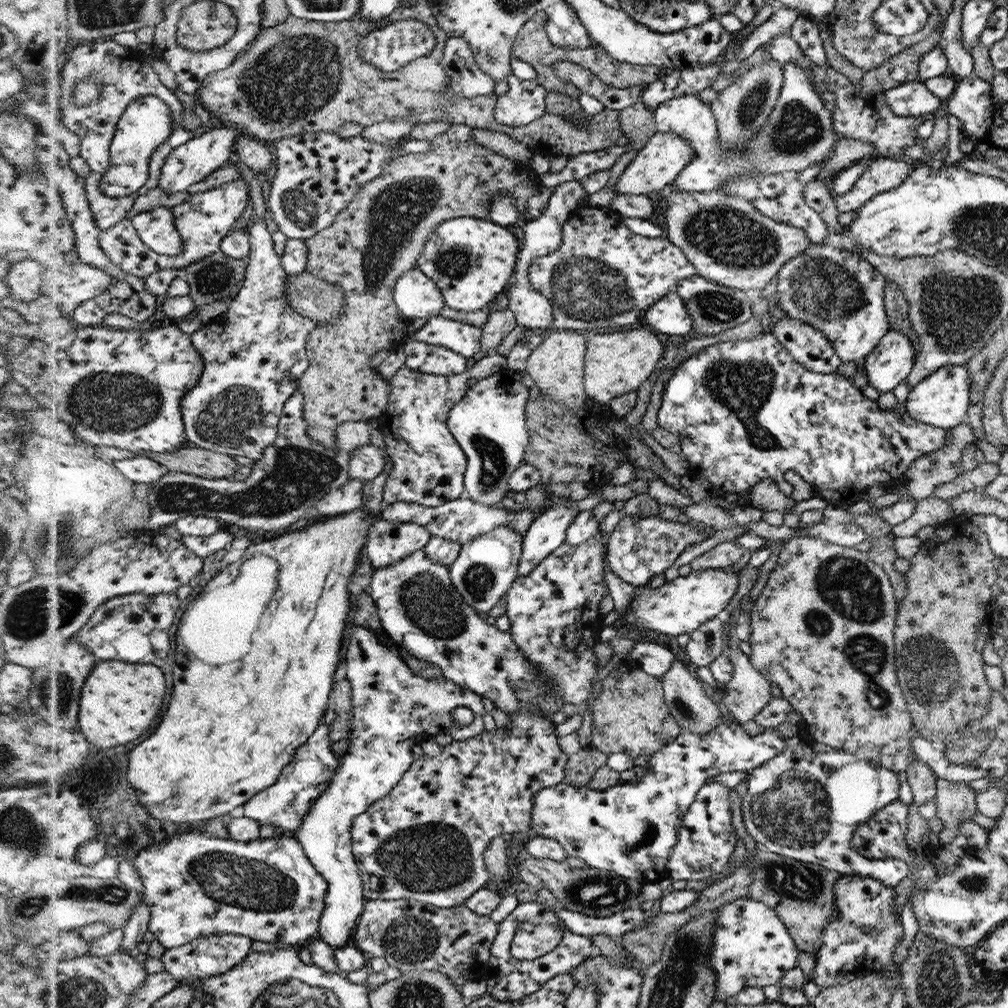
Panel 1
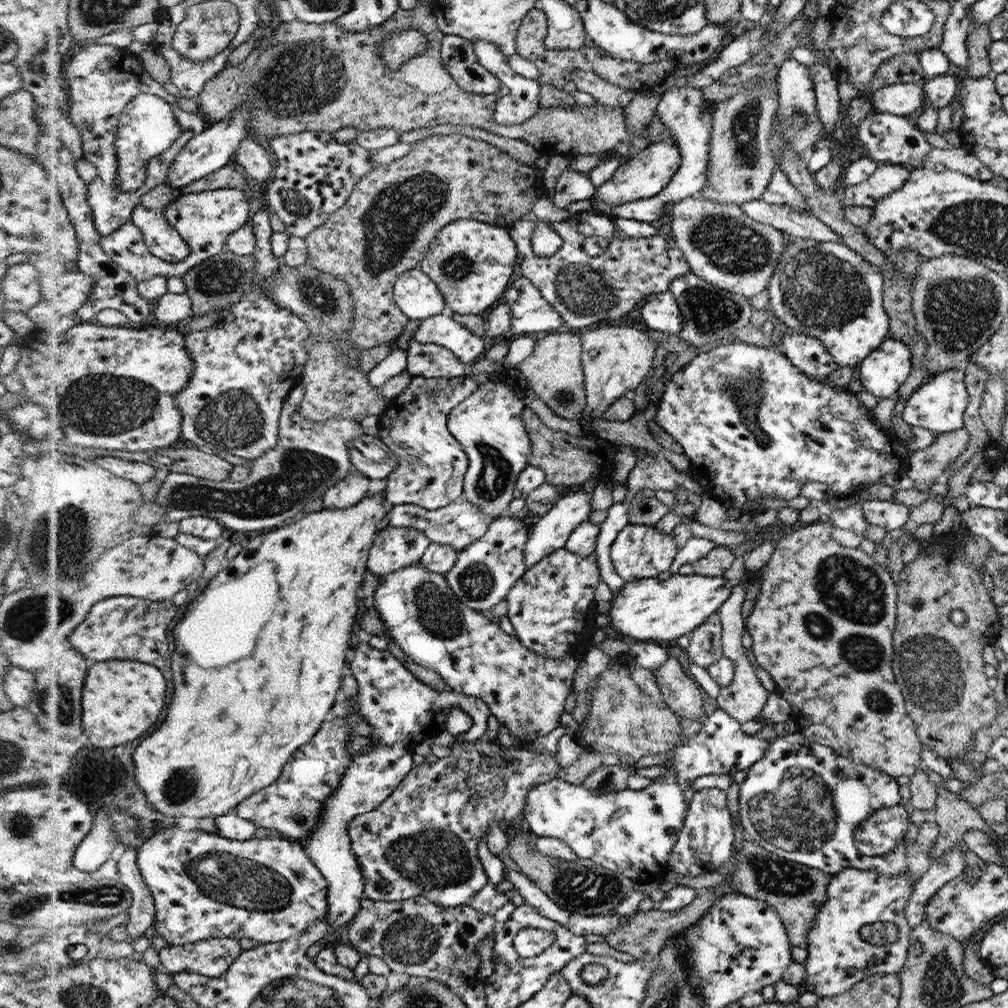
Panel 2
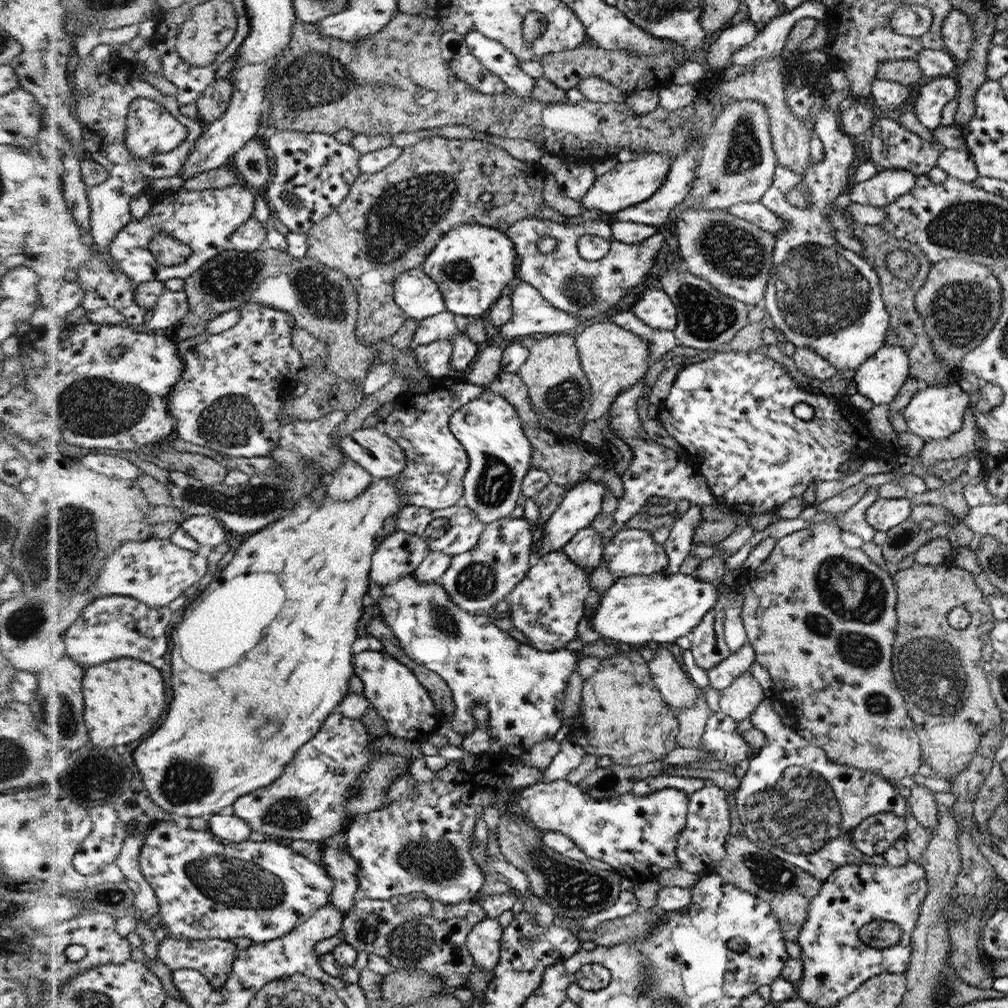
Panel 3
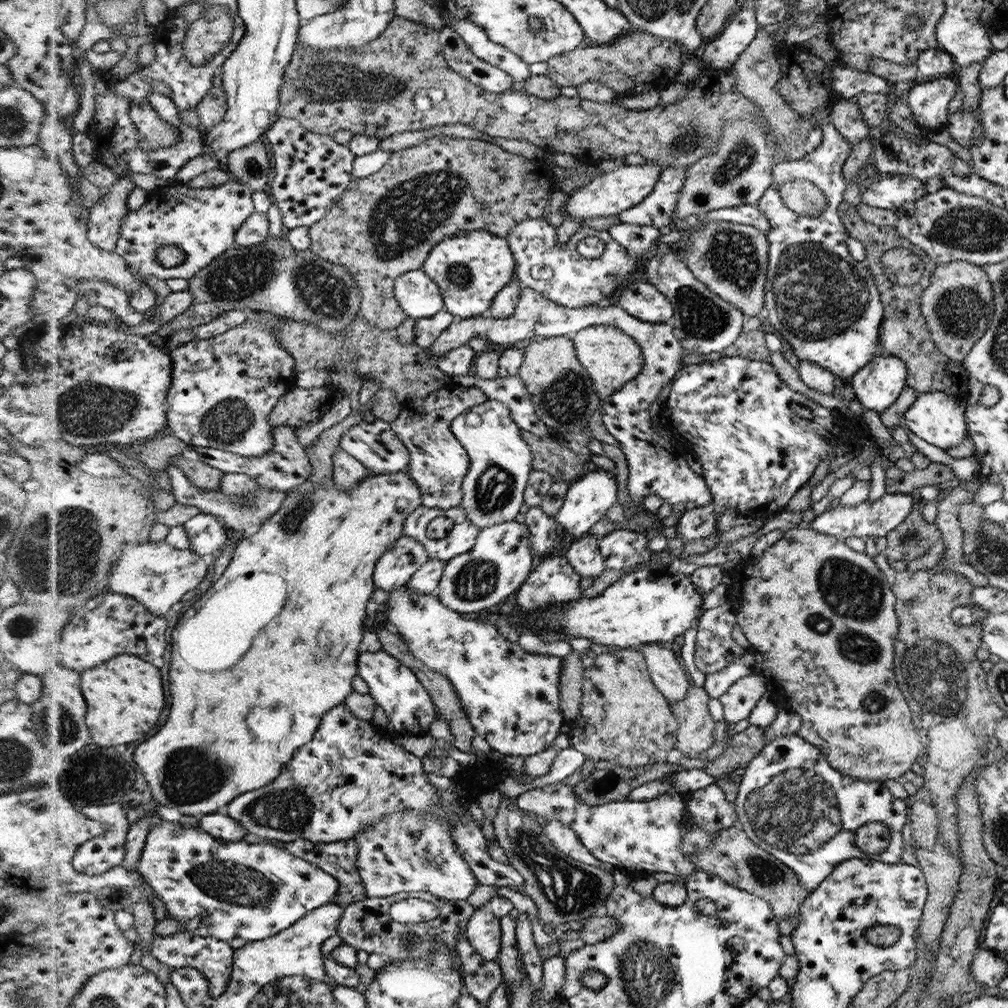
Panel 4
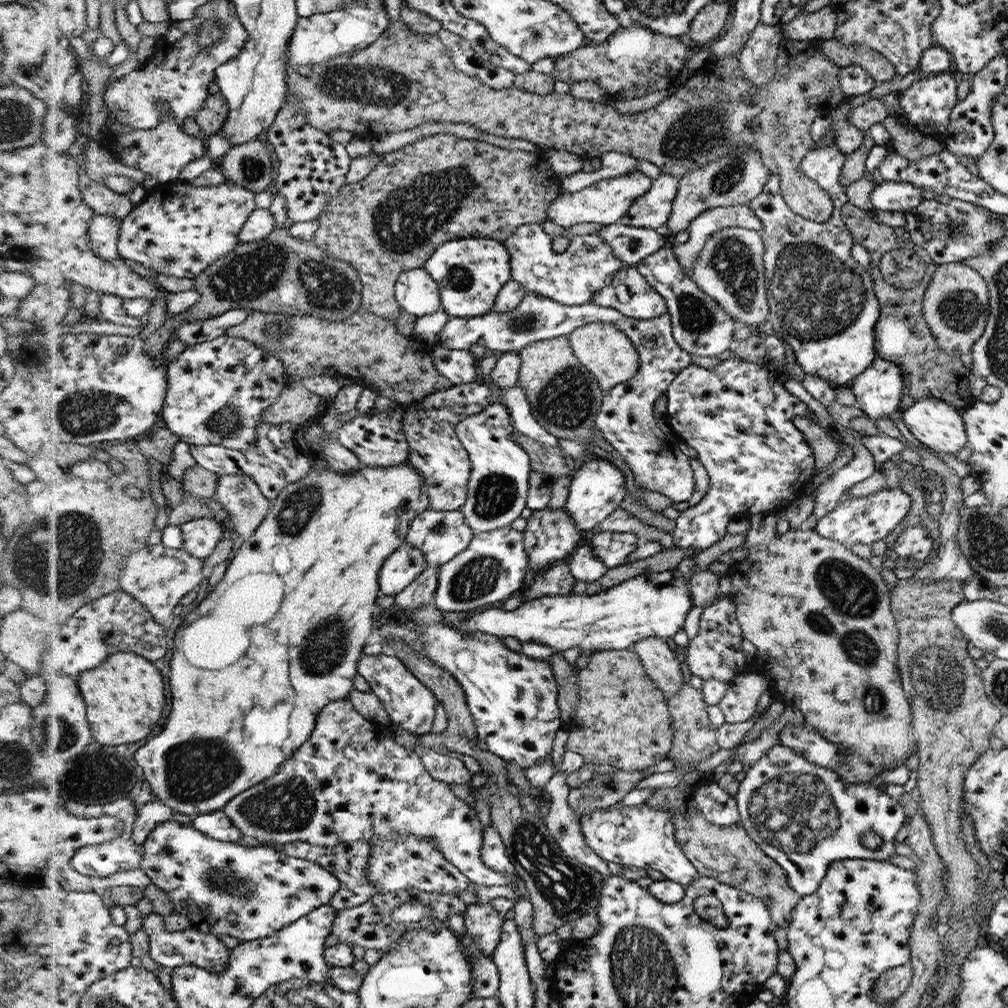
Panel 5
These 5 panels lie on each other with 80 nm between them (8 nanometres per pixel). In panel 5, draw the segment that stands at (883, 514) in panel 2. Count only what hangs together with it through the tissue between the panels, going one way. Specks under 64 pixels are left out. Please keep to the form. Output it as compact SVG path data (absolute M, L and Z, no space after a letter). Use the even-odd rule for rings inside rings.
M898 488L881 489L879 492L852 498L846 496L826 516L819 519L814 530L824 538L850 546L855 542L871 545L876 540L882 540L895 529L910 510L911 499L906 491Z

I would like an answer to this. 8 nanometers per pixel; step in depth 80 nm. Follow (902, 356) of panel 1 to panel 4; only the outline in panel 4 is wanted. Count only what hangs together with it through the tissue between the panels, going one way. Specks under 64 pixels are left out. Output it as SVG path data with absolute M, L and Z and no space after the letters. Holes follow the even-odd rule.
M877 354L848 384L865 410L881 414L891 409L908 387L907 364L898 357Z

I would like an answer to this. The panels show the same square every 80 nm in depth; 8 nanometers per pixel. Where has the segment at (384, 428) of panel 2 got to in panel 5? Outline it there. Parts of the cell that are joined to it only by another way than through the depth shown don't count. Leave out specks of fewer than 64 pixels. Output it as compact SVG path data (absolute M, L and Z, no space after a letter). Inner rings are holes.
M445 404L440 409L428 410L420 408L418 413L406 412L402 419L402 430L409 444L408 462L425 478L428 501L433 510L461 510L466 504L468 479L471 478L471 459L456 433L456 425L462 419L482 412L485 404Z

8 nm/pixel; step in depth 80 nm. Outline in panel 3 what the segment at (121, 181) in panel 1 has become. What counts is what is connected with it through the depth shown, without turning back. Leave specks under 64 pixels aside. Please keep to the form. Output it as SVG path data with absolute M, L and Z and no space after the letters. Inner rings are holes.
M151 98L135 99L129 116L127 143L130 154L134 158L150 158L158 154L166 154L178 149L189 137L189 128L182 124L173 114L167 112L166 107Z

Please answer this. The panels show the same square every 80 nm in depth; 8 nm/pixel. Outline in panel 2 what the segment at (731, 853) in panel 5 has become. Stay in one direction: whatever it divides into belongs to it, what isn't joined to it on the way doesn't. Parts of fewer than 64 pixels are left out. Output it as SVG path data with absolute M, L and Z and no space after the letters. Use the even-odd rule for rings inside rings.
M747 839L736 854L736 870L729 881L737 884L741 894L770 903L783 921L791 944L806 949L810 930L827 904L831 878L832 874L781 858Z

